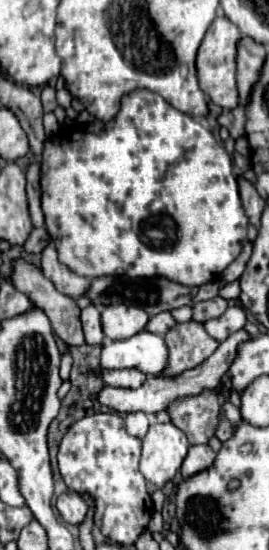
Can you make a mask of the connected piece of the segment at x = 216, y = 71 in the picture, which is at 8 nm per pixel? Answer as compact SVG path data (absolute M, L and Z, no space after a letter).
M216 18L212 26L208 28L200 50L196 58L196 68L198 68L198 80L202 90L210 96L210 100L224 110L234 110L238 106L238 90L236 90L236 48L238 42L242 40L242 34L238 26L234 26L228 18Z

